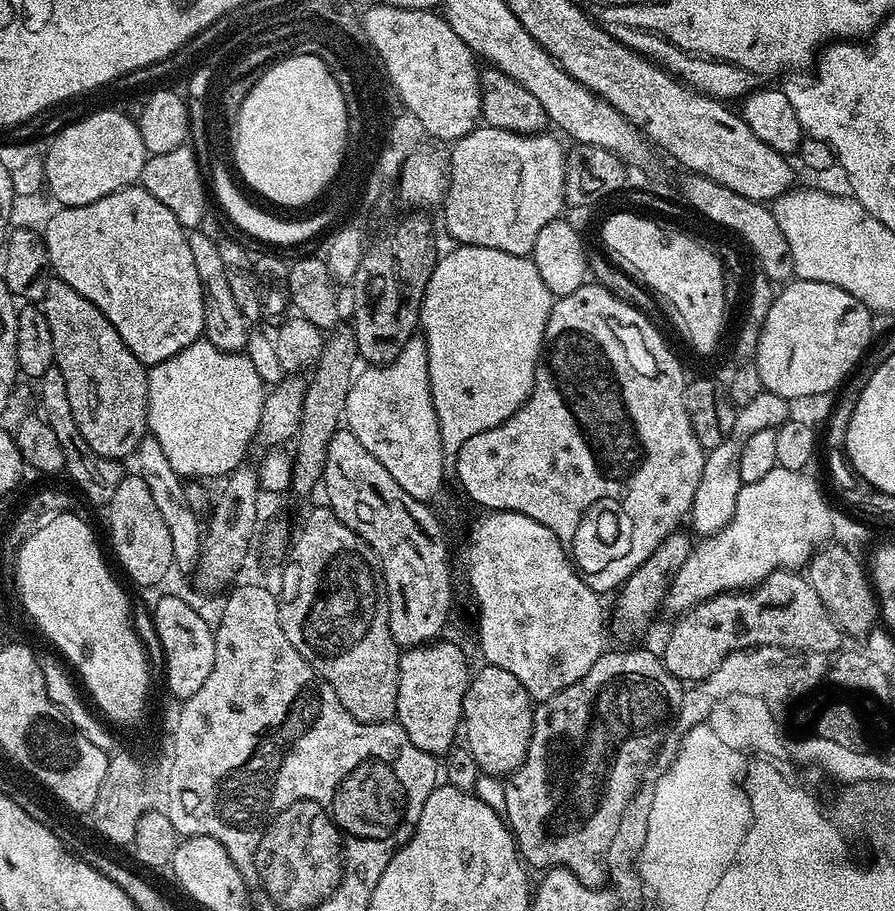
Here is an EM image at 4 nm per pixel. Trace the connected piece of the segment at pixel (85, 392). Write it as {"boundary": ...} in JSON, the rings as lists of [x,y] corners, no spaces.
{"boundary":[[[53,279],[46,290],[42,301],[42,309],[47,325],[53,335],[55,368],[62,370],[62,378],[66,378],[66,395],[70,398],[70,408],[76,408],[74,422],[81,428],[130,428],[135,434],[148,432],[148,368],[134,354],[130,354],[130,346],[122,342],[118,330],[90,302],[90,298],[82,298],[74,286],[66,286],[66,282]]]}

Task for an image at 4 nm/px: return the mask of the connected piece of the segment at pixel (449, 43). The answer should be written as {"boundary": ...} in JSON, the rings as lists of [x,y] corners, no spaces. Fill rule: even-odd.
{"boundary":[[[374,6],[369,35],[383,53],[385,70],[393,75],[404,98],[427,128],[444,142],[455,142],[481,123],[480,73],[477,57],[454,34],[443,15],[394,6]]]}

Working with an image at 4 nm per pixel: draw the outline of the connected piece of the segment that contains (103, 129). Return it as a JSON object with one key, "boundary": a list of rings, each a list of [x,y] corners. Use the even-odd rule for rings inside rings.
{"boundary":[[[92,112],[89,116],[84,116],[81,120],[76,120],[73,124],[68,124],[52,141],[48,144],[48,153],[42,156],[42,161],[44,164],[44,183],[46,185],[47,191],[52,191],[52,196],[57,201],[57,205],[63,206],[65,208],[77,208],[78,206],[86,206],[90,202],[98,202],[98,198],[106,198],[106,194],[114,194],[118,190],[123,188],[133,187],[139,181],[140,175],[142,174],[142,166],[145,160],[148,159],[150,153],[144,148],[144,143],[142,142],[142,134],[140,133],[140,125],[131,115],[125,114],[124,112]]]}

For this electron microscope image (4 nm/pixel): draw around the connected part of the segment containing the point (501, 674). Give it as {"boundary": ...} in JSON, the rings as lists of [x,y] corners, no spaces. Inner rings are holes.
{"boundary":[[[485,663],[483,667],[477,672],[475,669],[464,695],[462,736],[468,739],[468,753],[485,777],[507,778],[526,758],[532,733],[534,701],[528,695],[526,686],[522,686],[510,670],[502,670],[490,663]]]}

